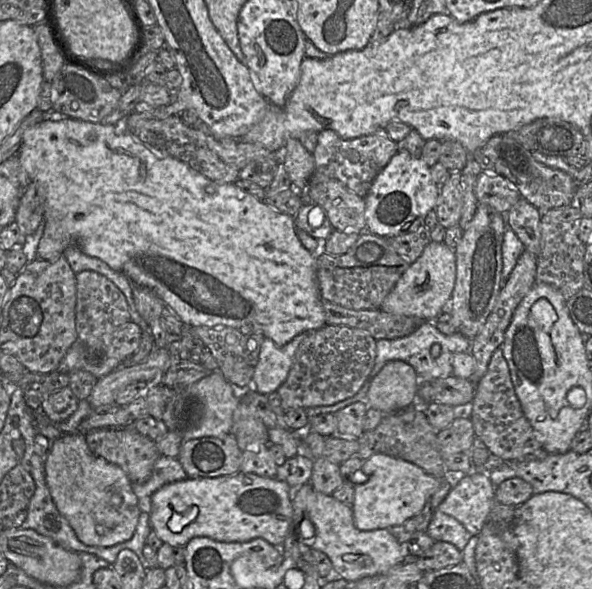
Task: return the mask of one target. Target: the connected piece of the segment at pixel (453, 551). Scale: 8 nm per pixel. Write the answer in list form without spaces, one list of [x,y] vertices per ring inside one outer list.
[[[435,542],[421,555],[407,554],[403,563],[415,563],[423,572],[456,566],[463,562],[462,551],[448,542]]]

